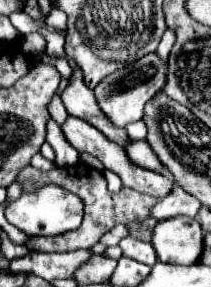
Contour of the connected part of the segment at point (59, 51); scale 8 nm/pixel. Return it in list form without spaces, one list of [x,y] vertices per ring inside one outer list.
[[[46,26],[38,28],[38,34],[44,36],[44,40],[46,40],[46,54],[48,54],[48,56],[64,56],[64,58],[68,58],[68,56],[64,54],[64,38],[62,38],[60,34],[48,30]]]

